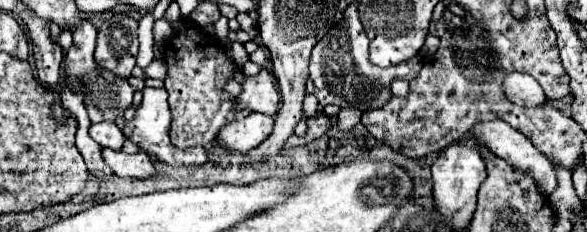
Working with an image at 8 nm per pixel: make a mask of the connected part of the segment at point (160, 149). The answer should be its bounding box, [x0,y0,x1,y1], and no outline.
[123,88,202,167]

